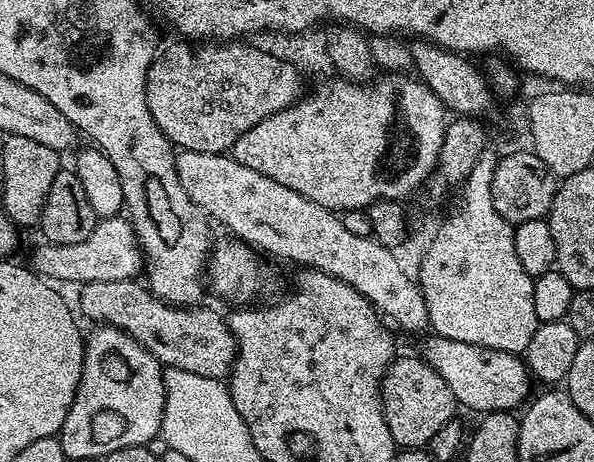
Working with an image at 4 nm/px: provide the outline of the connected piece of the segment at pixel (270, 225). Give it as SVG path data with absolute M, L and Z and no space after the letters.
M179 150L175 155L177 180L181 180L181 188L189 192L189 200L205 211L207 217L231 229L230 233L261 251L264 255L272 254L275 258L284 258L287 262L296 262L299 268L320 270L329 276L339 278L345 284L357 288L375 305L384 319L396 322L409 333L415 334L418 330L428 329L428 318L425 296L422 288L414 277L407 275L405 267L399 263L399 254L385 248L377 239L366 233L354 234L340 215L334 210L321 208L321 204L313 204L301 192L293 192L293 188L285 188L285 184L277 184L269 176L261 176L261 172L253 172L253 168L245 168L245 164L232 158L230 153L210 154L209 152L193 152Z

